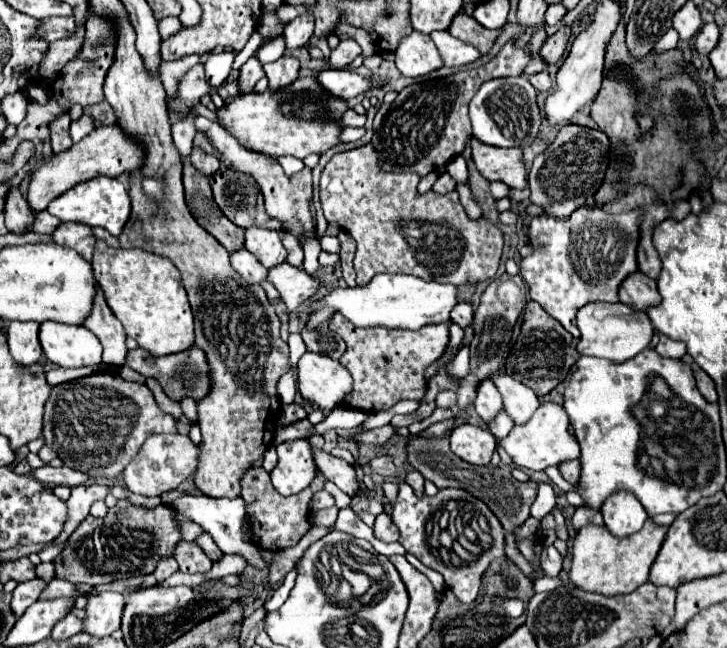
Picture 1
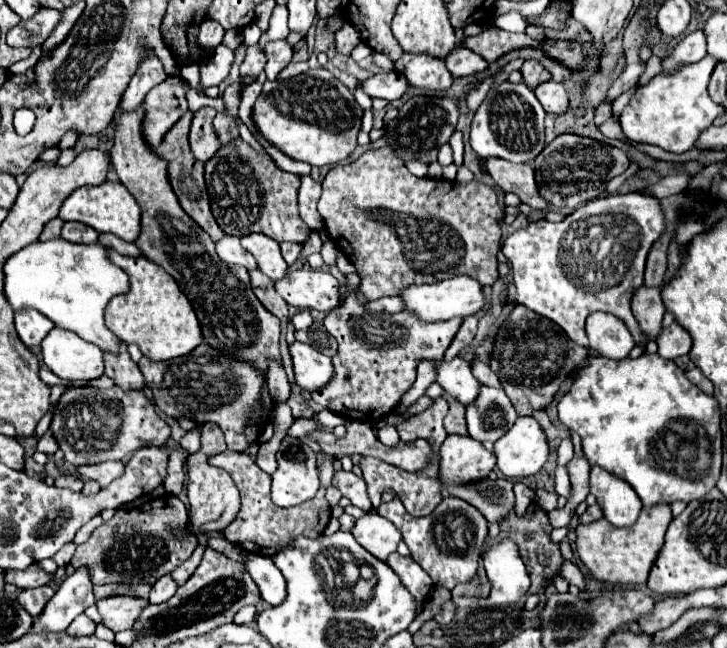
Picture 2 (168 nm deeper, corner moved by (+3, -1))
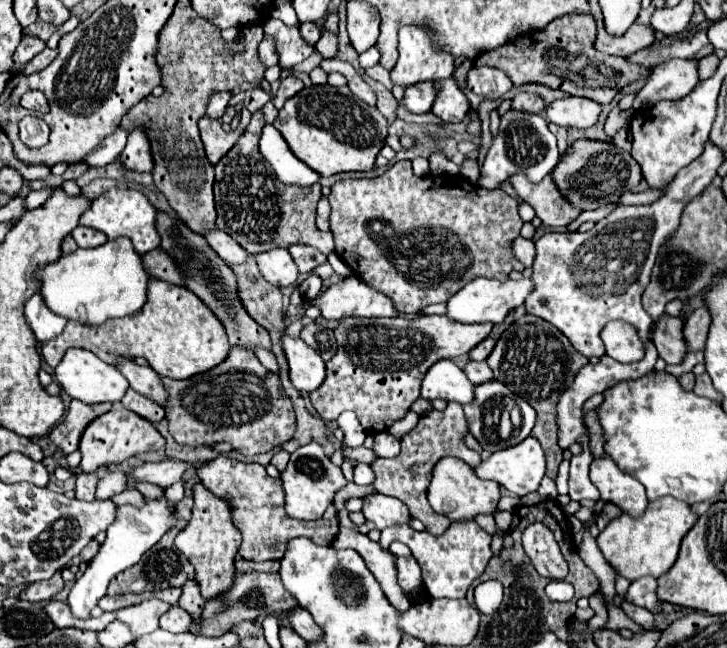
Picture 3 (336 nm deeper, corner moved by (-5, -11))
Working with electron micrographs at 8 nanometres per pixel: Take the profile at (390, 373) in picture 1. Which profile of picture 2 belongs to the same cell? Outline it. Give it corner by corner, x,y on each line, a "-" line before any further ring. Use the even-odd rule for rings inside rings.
347,292
345,302
325,316
327,332
337,340
337,354
333,362
333,378
319,390
311,392
313,400
349,420
379,422
395,412
401,396
413,386
417,364
425,358
443,358
463,318
445,322
425,322
413,312
371,312
357,298
357,292

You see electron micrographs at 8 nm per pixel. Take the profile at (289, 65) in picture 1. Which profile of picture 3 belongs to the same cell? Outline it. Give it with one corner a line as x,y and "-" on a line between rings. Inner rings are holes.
269,18
263,24
263,30
265,30
267,36
271,36
275,40
275,48
277,48
277,54
279,54
279,66
285,68
285,70
291,70
293,66
303,62
313,52
313,46
309,46
301,38
299,26
287,28
281,20

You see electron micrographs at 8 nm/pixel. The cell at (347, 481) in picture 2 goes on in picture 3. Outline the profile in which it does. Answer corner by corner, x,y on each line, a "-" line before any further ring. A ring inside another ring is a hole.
371,494
363,498
363,510
367,520
375,522
377,530
383,530
387,526
393,524
403,524
409,522
409,510
405,508
405,504
401,504
401,500
385,496
385,494

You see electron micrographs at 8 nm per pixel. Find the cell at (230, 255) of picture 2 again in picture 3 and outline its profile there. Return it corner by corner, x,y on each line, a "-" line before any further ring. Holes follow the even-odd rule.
217,228
211,230
211,232
207,232
205,238
207,238
207,242
215,248
215,252
217,252
225,262
229,262
229,264
243,264
243,262
249,258
249,254
247,254
229,234
225,234
225,232
217,230

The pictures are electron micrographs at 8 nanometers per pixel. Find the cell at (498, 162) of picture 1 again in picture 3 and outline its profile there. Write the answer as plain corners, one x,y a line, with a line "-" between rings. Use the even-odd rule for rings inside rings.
517,174
517,176
511,176
509,182
511,182
513,190
517,192
517,196
523,202
527,202
529,206
533,206
533,210
541,218
543,226
547,226
547,228
555,230
555,228
569,226
581,214
581,210
573,208
559,194
559,190
553,184
551,176
545,176
545,180
533,184
525,176

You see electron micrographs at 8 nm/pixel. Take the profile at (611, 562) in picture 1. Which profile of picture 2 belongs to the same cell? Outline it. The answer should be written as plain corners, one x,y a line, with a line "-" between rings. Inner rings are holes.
659,502
659,504
653,504
651,508
643,508
637,522
625,528
613,526
607,518
595,520
591,524
579,524
575,528
577,554
597,580
611,582
611,584
627,584
627,586
641,584
643,586
647,582
653,562
657,560
663,548
663,536
671,520
673,520
671,506
665,502

